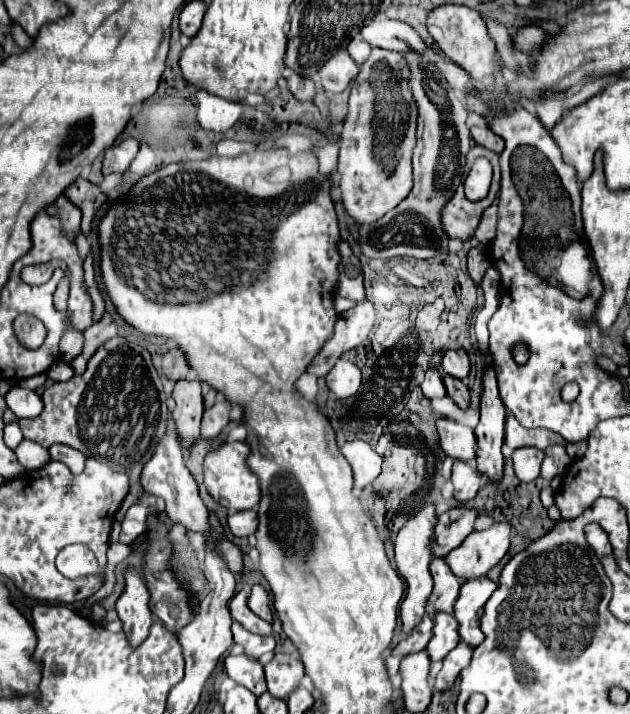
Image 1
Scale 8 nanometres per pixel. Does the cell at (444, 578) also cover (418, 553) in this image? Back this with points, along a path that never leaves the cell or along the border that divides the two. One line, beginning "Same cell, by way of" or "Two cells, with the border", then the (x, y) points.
Two cells, with the border (428, 608), (428, 599), (431, 595), (431, 592), (433, 592), (434, 586), (434, 582), (430, 573), (430, 565), (434, 559)

